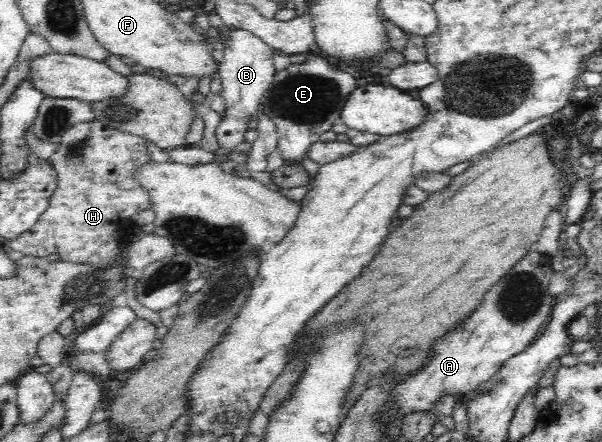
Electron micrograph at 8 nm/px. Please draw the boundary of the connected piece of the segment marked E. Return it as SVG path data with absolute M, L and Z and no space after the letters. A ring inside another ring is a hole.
M315 53L306 57L305 62L291 64L276 72L261 99L263 112L275 122L277 128L277 150L289 162L302 162L307 147L319 140L322 133L332 129L340 117L344 100L357 85L351 72L340 69L333 59Z

